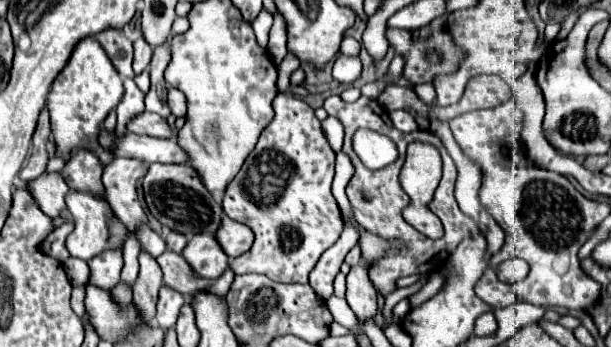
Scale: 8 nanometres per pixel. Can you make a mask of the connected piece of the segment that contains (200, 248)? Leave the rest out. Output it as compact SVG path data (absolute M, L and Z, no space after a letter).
M206 233L194 235L188 241L182 255L200 277L208 277L208 279L220 277L228 267L228 257L218 245L214 235L206 235Z

